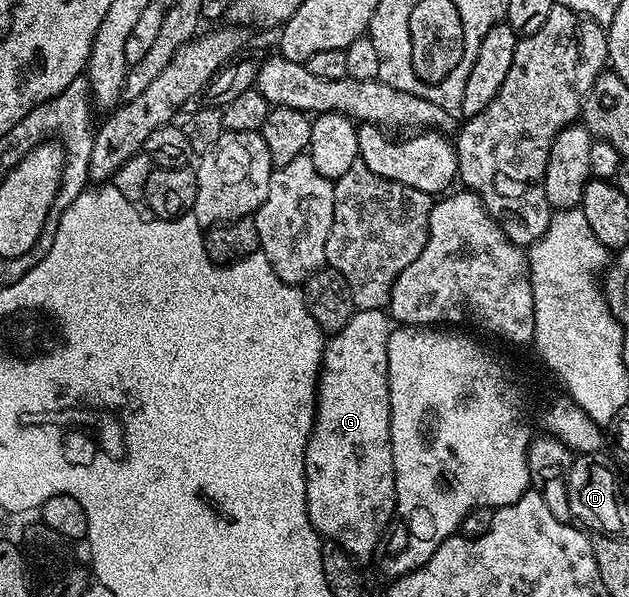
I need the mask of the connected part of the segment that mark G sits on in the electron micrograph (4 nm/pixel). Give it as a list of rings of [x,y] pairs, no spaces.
[[[362,309],[337,333],[327,338],[322,372],[318,377],[316,415],[312,434],[304,448],[306,475],[306,511],[321,538],[341,545],[352,557],[363,559],[379,550],[385,540],[388,524],[396,512],[396,472],[390,439],[390,395],[386,343],[390,317],[384,309]]]

